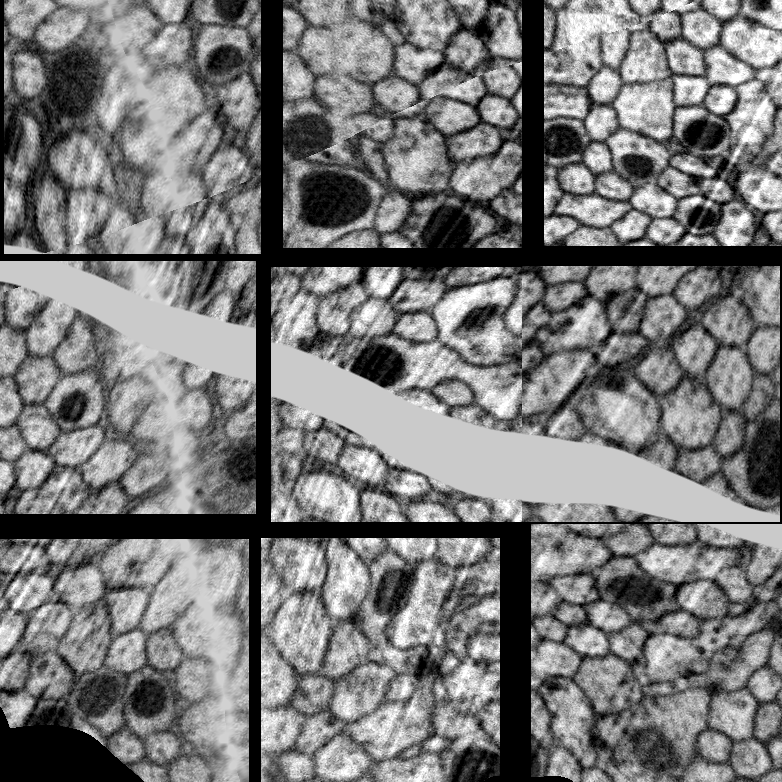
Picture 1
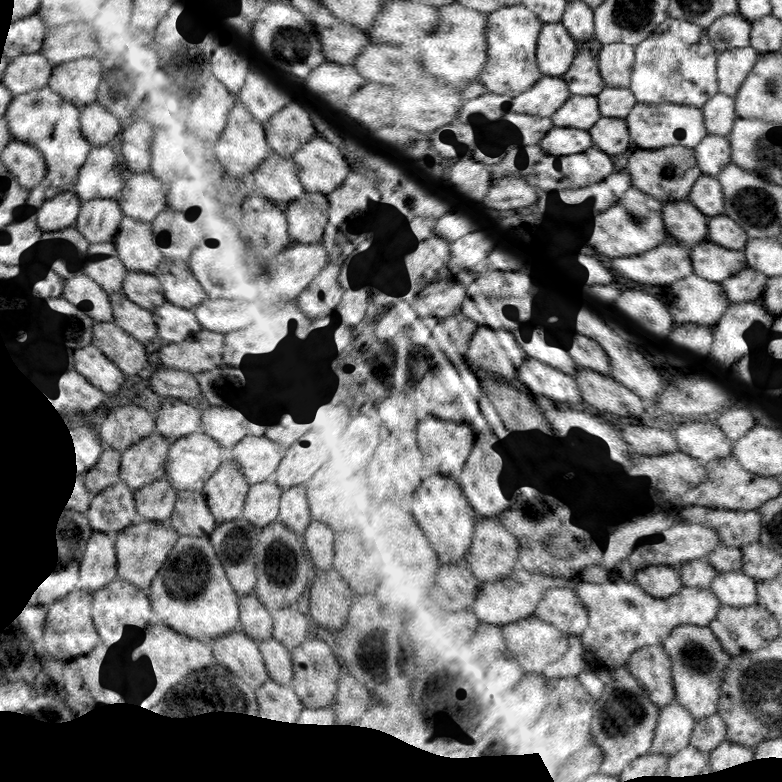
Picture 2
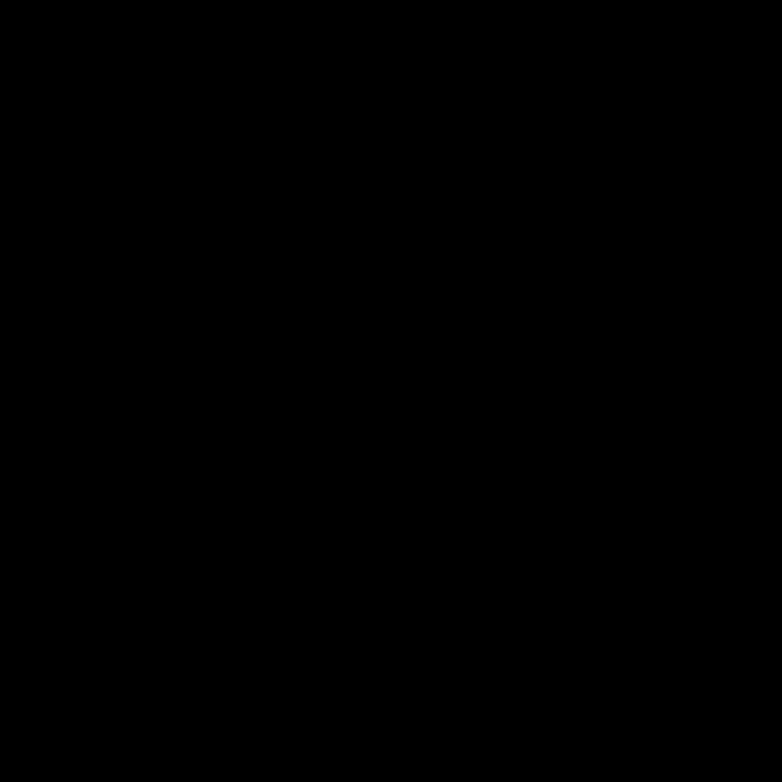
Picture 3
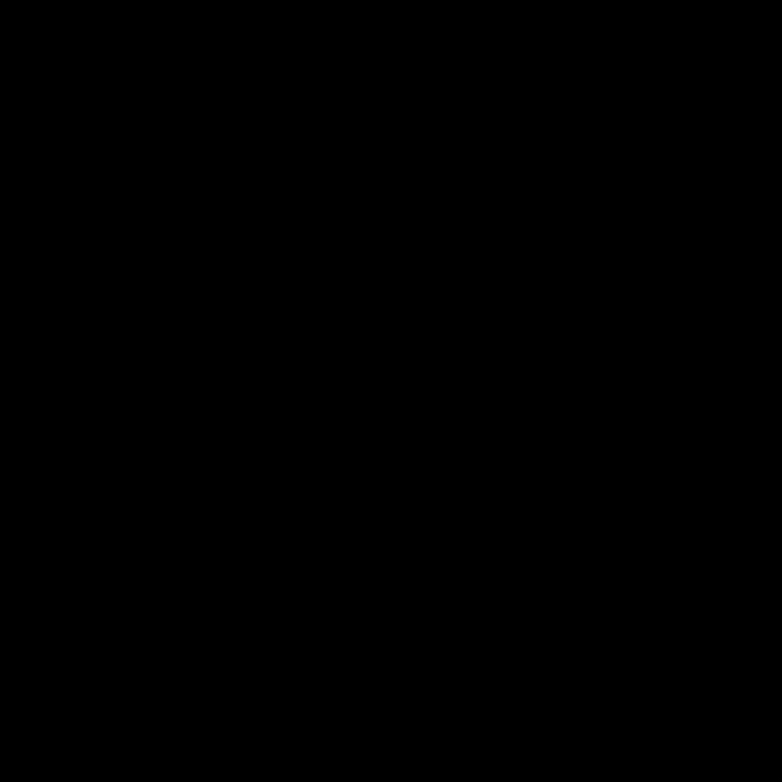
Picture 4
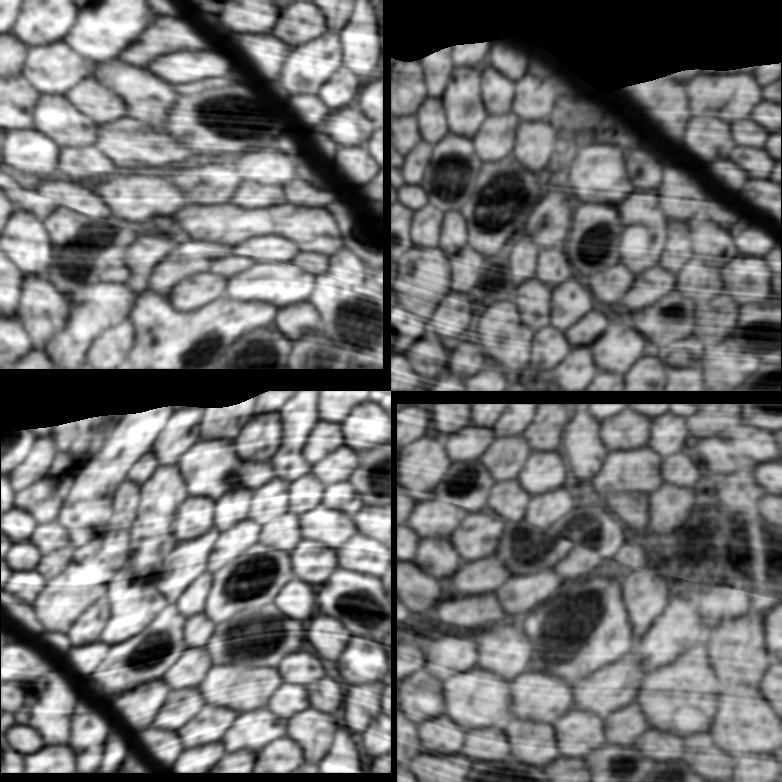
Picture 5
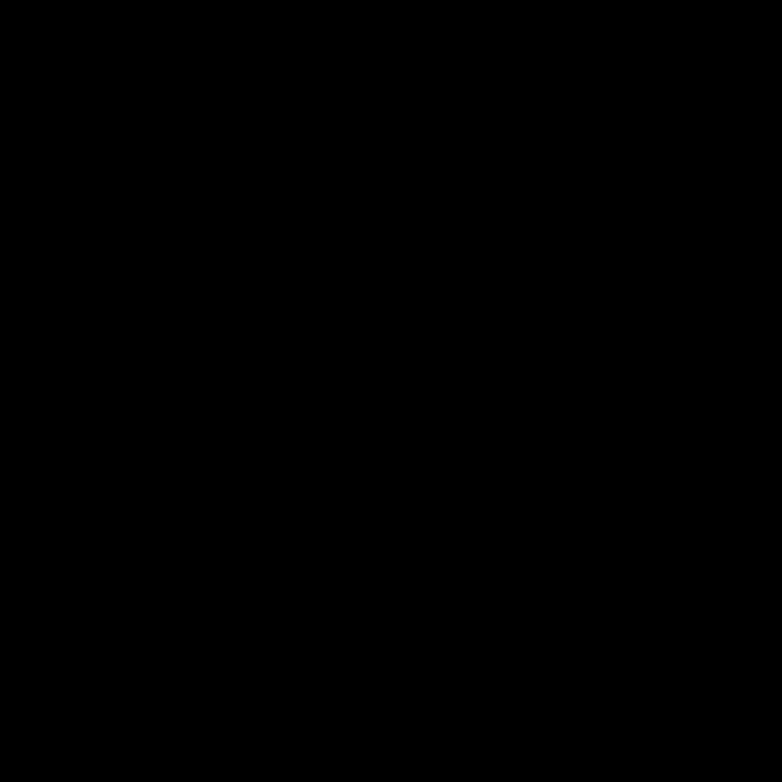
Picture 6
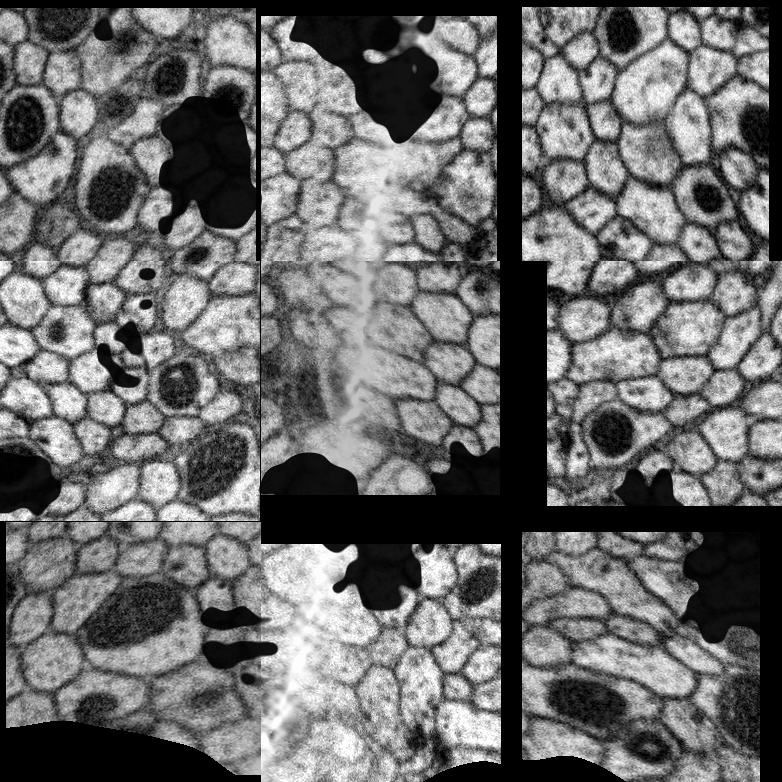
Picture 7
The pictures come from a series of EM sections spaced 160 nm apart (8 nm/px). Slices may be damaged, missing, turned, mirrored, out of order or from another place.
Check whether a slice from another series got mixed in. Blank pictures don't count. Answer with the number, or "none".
none

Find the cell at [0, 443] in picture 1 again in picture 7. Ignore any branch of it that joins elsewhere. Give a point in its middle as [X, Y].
[92, 374]

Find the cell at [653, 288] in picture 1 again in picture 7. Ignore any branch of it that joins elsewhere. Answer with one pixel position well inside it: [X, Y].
[738, 335]

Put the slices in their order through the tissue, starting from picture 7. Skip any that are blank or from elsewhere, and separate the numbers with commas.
7, 5, 2, 1

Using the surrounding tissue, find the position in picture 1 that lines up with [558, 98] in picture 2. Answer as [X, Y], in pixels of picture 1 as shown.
[481, 63]

